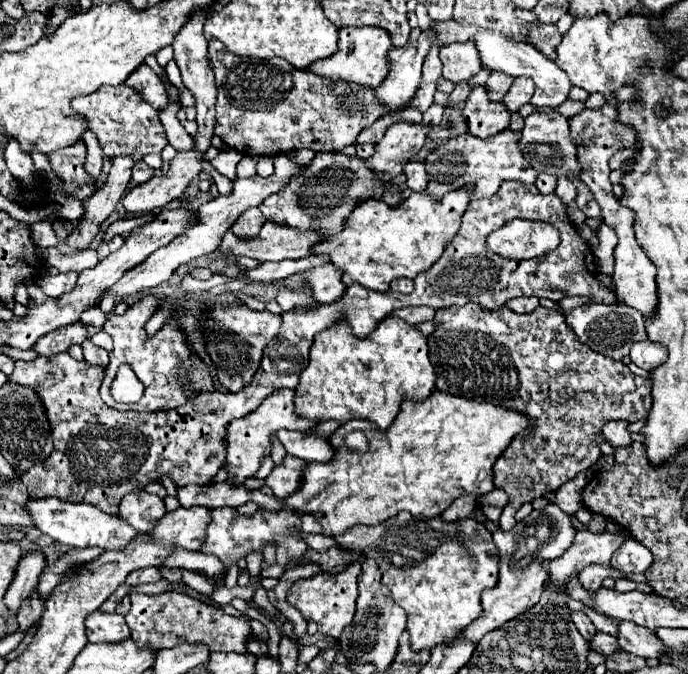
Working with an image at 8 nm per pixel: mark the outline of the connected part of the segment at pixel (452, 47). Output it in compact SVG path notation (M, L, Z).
M473 41L443 45L441 61L443 61L443 77L453 83L471 79L483 67L479 51Z

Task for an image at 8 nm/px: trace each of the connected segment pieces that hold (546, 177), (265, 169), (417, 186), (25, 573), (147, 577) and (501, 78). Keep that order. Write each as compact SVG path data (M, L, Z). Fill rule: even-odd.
M539 173L535 185L537 185L537 189L539 189L543 195L553 193L557 186L557 177L549 175L549 173Z
M269 155L261 157L261 159L259 159L259 163L257 163L256 169L257 173L259 173L259 176L263 178L273 175L273 173L275 173L273 157L269 157Z
M407 161L403 165L403 175L407 177L405 185L411 191L423 191L425 189L425 185L427 185L427 171L425 171L425 165L421 161Z
M27 551L17 563L15 577L5 593L5 605L11 613L19 613L23 601L27 601L35 587L39 585L39 575L47 567L47 557L43 551Z
M149 567L149 569L137 569L137 571L131 573L129 585L135 587L135 585L141 585L141 583L155 583L159 579L161 579L159 569L153 569L153 567Z
M493 71L491 77L489 77L489 81L485 83L489 101L503 101L503 97L507 95L507 91L511 89L511 83L513 83L513 77L511 75Z

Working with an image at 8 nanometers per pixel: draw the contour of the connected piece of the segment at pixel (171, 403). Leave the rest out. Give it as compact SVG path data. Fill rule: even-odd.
M143 295L137 303L133 303L123 315L111 313L107 323L103 325L103 331L107 331L113 339L113 351L111 351L111 363L105 369L105 377L101 383L101 399L105 405L117 409L117 411L169 411L179 405L185 405L195 393L211 393L215 391L213 379L209 373L209 367L203 363L203 359L191 351L187 333L181 329L177 319L171 319L165 323L155 335L147 335L145 323L151 319L151 315L157 311L159 301L155 295ZM125 363L129 365L139 381L145 385L145 393L139 403L135 405L121 405L113 401L109 387L117 373L117 367Z

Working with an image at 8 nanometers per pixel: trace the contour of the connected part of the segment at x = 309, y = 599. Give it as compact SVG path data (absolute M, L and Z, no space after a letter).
M359 563L347 565L343 573L319 573L309 579L299 579L287 591L287 603L293 605L305 621L315 621L319 625L319 633L339 639L343 629L353 621L355 615L355 599L357 599L357 577L361 573Z

